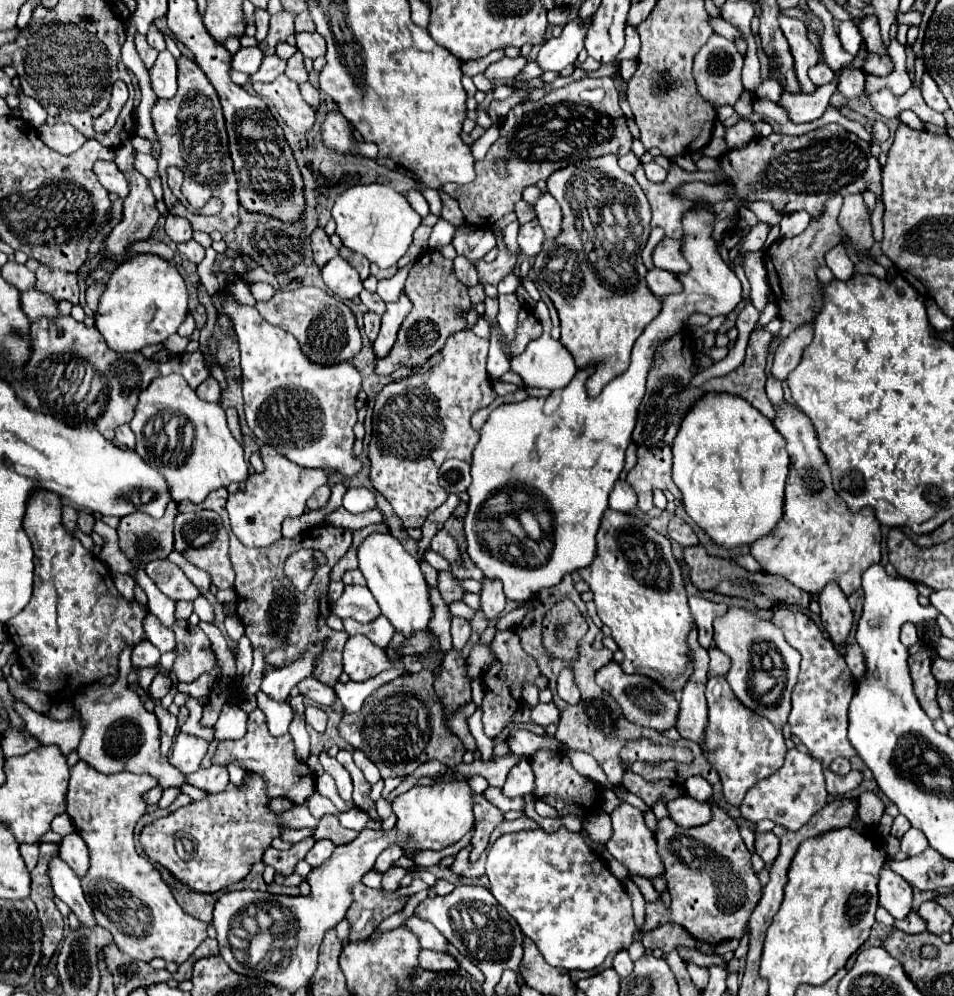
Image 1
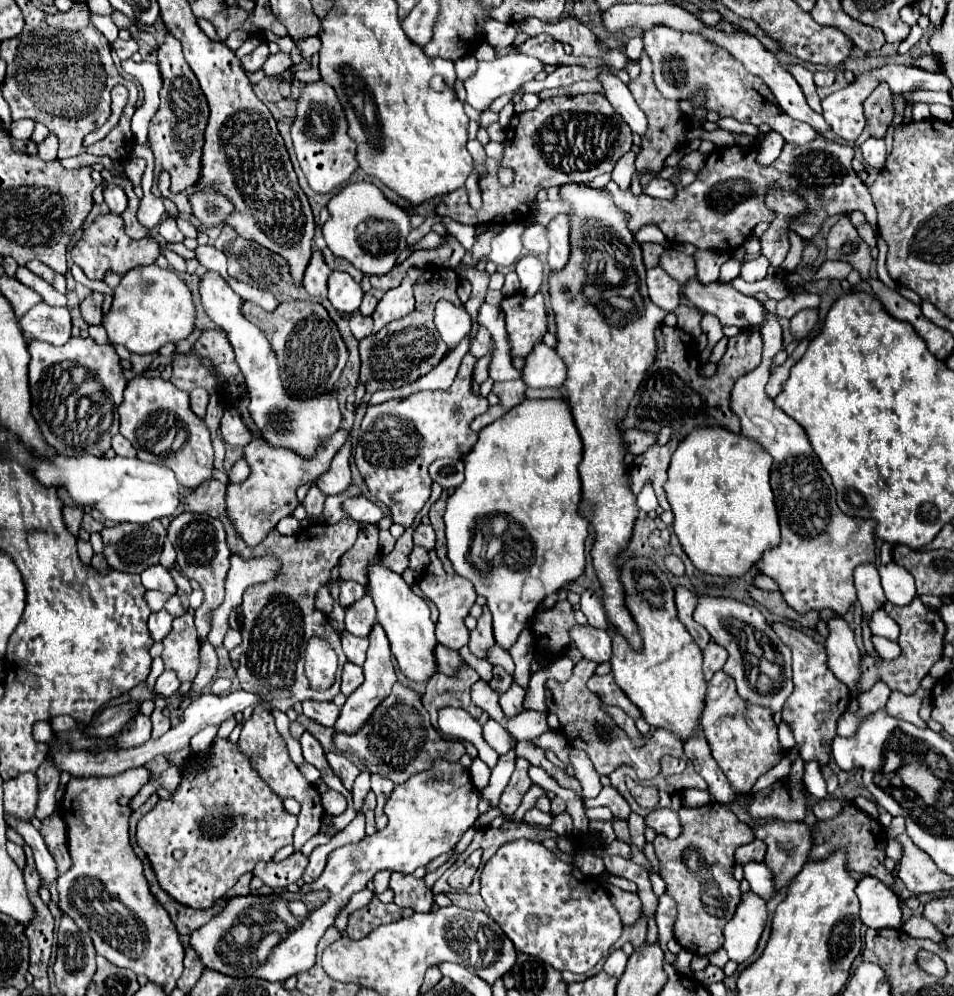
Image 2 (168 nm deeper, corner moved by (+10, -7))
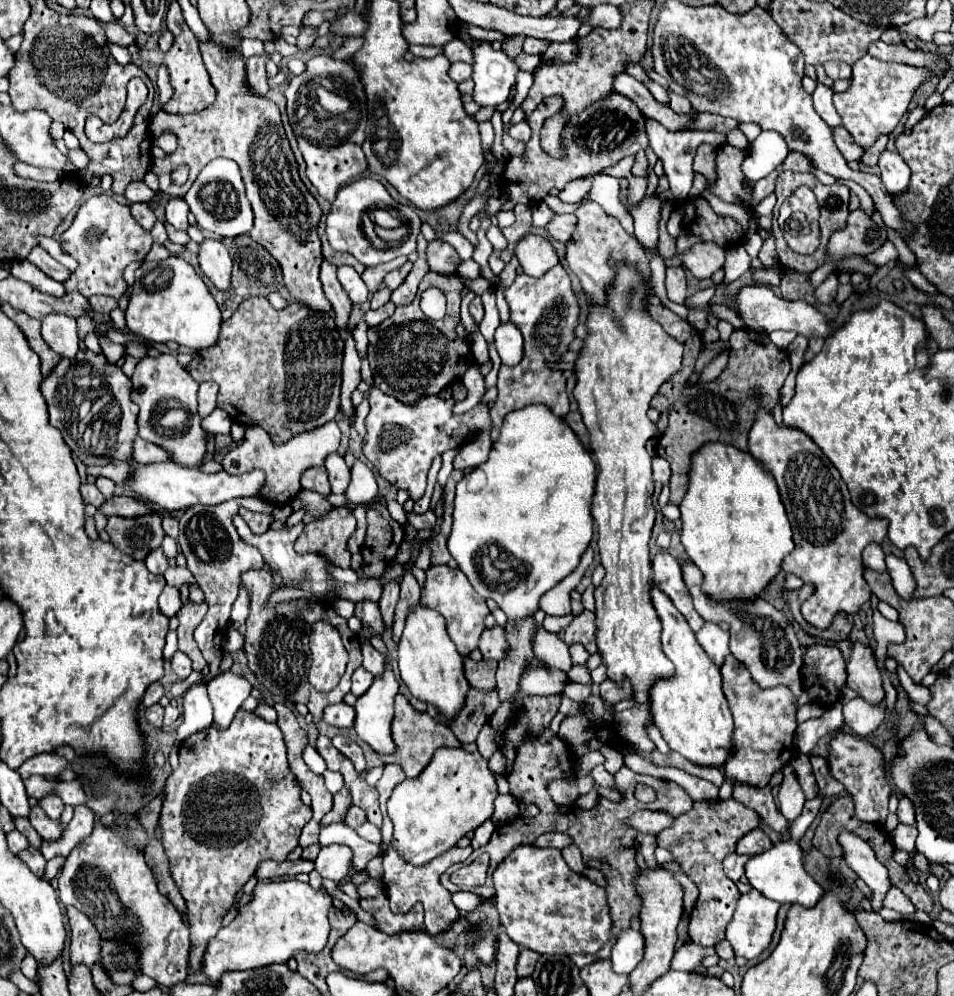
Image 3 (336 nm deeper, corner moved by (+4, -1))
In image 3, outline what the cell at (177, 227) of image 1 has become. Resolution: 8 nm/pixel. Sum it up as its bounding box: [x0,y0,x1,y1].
[165,199,189,231]

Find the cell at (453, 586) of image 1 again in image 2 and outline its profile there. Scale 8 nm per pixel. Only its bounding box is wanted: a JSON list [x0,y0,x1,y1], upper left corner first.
[419,551,477,645]

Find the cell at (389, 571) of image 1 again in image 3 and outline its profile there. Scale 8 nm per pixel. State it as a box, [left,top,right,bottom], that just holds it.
[399,601,469,721]

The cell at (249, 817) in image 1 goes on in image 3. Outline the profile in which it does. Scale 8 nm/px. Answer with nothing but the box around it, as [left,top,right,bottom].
[159,711,311,971]

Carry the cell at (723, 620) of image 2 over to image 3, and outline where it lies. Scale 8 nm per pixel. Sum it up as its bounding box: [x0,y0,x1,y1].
[683,563,803,697]

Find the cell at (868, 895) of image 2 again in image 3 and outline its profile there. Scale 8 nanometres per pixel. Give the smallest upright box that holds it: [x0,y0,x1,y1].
[839,831,891,911]

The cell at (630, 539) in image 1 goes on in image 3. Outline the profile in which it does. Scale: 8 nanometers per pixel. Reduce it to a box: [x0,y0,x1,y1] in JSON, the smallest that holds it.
[649,583,733,767]

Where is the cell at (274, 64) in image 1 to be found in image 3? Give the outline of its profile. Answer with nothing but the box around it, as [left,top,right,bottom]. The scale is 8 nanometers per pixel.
[297,27,317,51]

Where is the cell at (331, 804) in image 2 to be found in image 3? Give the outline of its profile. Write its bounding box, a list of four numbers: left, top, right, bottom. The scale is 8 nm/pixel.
[345,805,367,829]

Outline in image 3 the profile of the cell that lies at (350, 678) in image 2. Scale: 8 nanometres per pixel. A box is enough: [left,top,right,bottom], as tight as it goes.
[351,667,373,697]

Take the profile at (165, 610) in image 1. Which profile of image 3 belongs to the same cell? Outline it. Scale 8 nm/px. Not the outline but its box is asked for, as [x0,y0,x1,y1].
[165,567,197,591]

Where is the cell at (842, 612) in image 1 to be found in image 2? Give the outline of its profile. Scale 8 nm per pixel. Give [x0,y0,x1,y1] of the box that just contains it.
[825,619,861,697]

